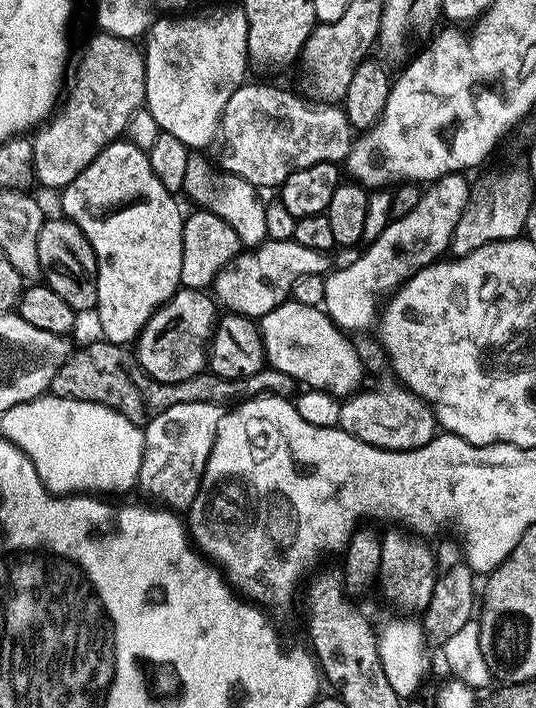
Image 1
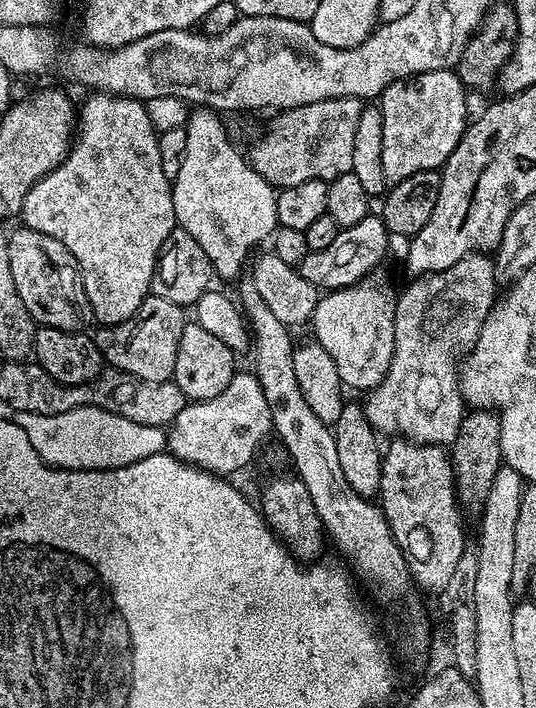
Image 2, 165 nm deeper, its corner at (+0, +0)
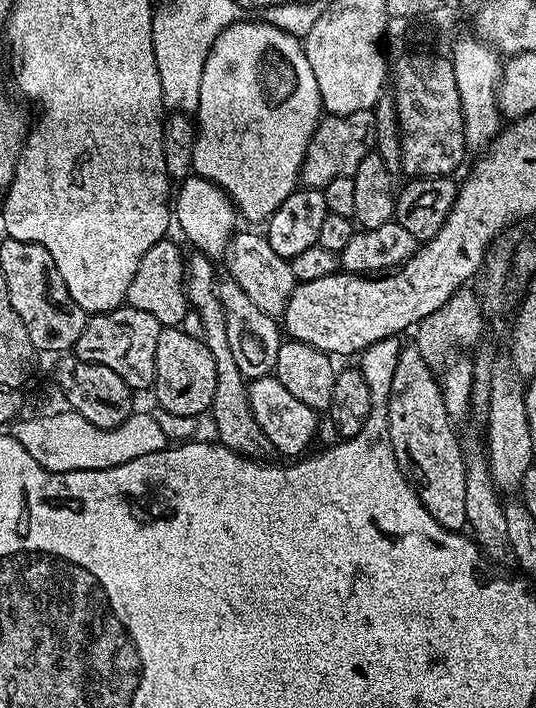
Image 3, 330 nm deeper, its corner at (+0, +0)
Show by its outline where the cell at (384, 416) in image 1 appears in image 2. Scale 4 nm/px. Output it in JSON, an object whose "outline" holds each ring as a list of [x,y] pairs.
{"outline":[[[473,254],[462,258],[462,262],[454,262],[450,270],[430,272],[427,276],[415,277],[411,282],[413,284],[396,297],[390,370],[386,370],[386,378],[382,378],[380,385],[371,389],[365,395],[368,397],[362,400],[364,416],[381,437],[448,446],[459,434],[466,413],[464,395],[460,393],[458,357],[471,352],[481,326],[498,299],[496,266],[491,255]]]}

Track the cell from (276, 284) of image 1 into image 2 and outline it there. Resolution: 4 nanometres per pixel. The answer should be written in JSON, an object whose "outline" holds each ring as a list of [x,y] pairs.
{"outline":[[[370,214],[354,226],[342,228],[338,238],[334,238],[330,246],[306,253],[298,269],[302,278],[306,278],[306,282],[310,282],[318,290],[345,288],[365,279],[369,272],[375,271],[381,265],[379,263],[388,252],[388,240],[390,241],[390,233],[383,220],[379,215]]]}

